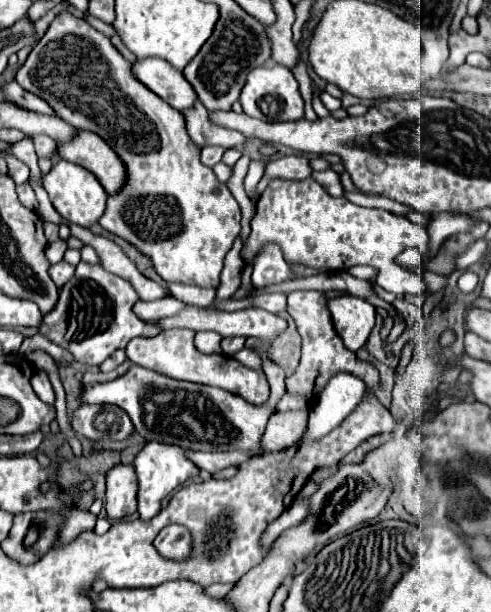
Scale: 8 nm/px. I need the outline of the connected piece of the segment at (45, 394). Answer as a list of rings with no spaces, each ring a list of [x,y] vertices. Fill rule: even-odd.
[[[38,371],[31,378],[31,385],[35,393],[43,402],[54,404],[55,392],[49,380],[48,374],[45,371]]]

